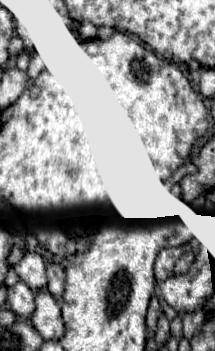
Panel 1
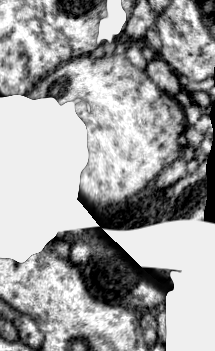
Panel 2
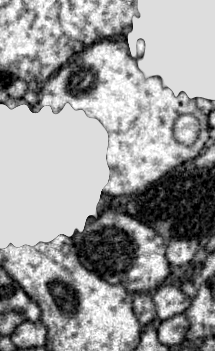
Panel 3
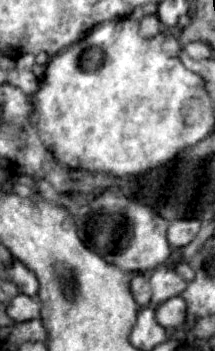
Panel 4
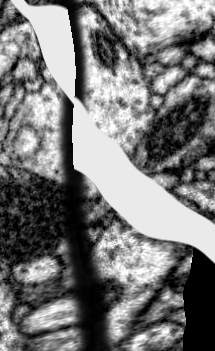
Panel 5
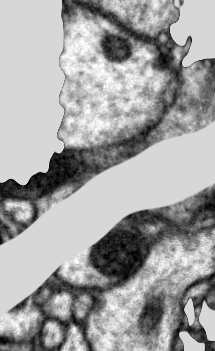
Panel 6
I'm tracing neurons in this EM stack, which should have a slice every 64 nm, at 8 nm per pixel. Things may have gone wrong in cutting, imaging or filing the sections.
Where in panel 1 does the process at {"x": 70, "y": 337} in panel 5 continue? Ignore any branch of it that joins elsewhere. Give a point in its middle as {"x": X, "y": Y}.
{"x": 22, "y": 300}

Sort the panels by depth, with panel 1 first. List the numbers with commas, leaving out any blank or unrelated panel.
1, 2, 6, 4, 3, 5

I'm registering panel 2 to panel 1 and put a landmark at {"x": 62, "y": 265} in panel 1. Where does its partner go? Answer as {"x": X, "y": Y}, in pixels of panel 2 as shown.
{"x": 141, "y": 317}

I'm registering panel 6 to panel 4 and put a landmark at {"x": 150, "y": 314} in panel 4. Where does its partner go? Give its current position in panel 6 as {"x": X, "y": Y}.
{"x": 72, "y": 329}

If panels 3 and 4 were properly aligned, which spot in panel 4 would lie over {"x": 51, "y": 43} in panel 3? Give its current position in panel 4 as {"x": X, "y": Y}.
{"x": 62, "y": 18}

